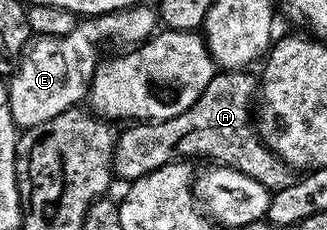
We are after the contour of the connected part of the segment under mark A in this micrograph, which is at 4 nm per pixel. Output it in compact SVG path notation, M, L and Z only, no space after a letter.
M219 70L205 86L201 98L185 110L185 114L177 114L177 118L157 120L154 122L135 122L124 132L118 133L115 141L115 157L111 163L114 175L119 176L124 182L139 180L145 174L157 170L161 166L172 162L183 162L187 156L208 156L208 161L224 168L232 168L241 174L249 174L249 178L257 178L261 186L265 186L268 192L274 194L285 190L285 186L293 186L297 176L291 165L286 164L276 152L272 152L259 138L256 125L253 123L253 105L257 100L257 80L251 77L247 70Z

